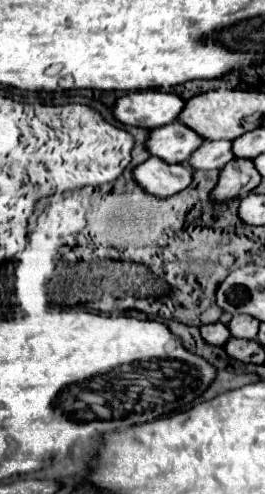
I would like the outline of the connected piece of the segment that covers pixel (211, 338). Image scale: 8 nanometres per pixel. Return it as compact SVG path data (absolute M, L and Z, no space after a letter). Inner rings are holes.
M208 323L200 327L200 333L204 337L204 341L208 341L210 345L224 345L228 341L228 325L226 323Z

